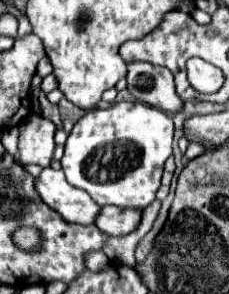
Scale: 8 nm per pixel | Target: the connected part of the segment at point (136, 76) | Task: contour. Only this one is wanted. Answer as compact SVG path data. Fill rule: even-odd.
M129 63L127 89L137 101L167 113L179 111L183 107L183 101L175 93L173 75L165 67L151 63Z

